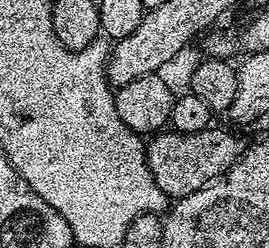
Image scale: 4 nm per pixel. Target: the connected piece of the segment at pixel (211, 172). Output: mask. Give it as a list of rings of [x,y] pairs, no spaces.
[[[219,125],[190,134],[180,134],[166,129],[157,132],[147,143],[149,145],[144,152],[144,158],[155,184],[173,200],[189,196],[190,193],[197,192],[198,189],[208,186],[223,176],[246,150],[246,143],[232,132],[220,128]]]

